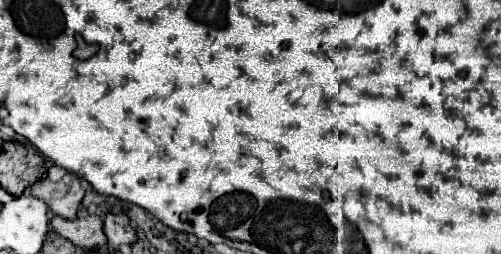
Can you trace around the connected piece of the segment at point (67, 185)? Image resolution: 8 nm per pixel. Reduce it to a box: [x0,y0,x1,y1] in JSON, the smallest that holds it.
[28,174,84,220]

